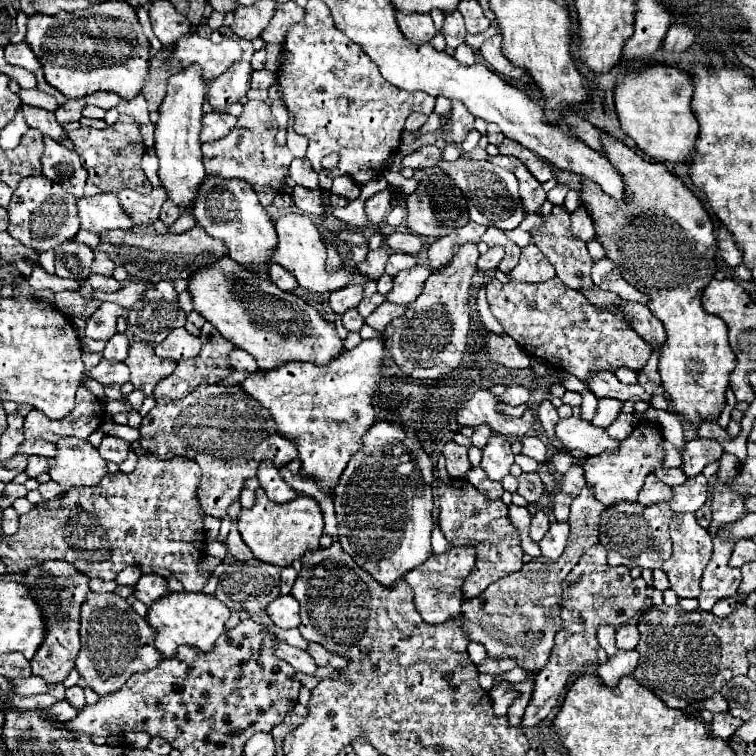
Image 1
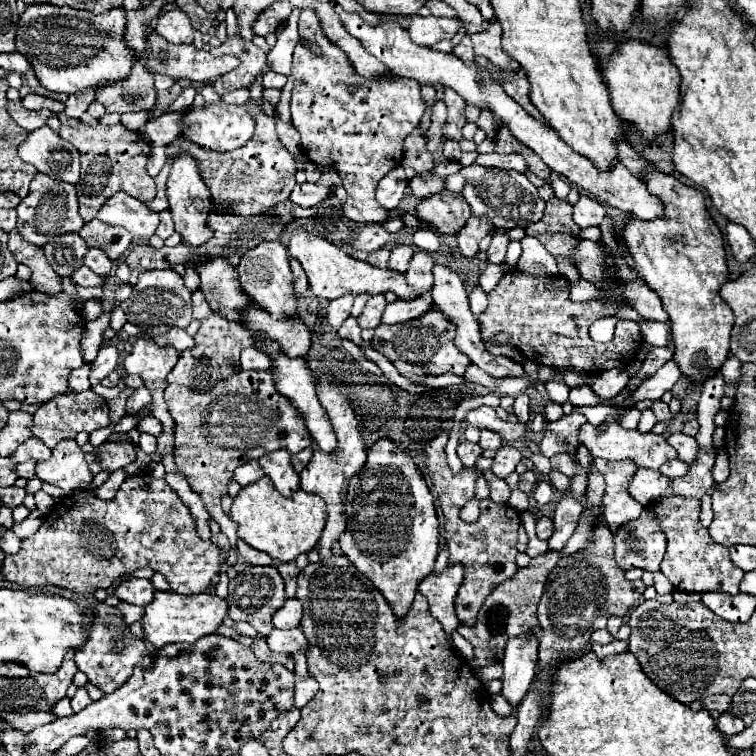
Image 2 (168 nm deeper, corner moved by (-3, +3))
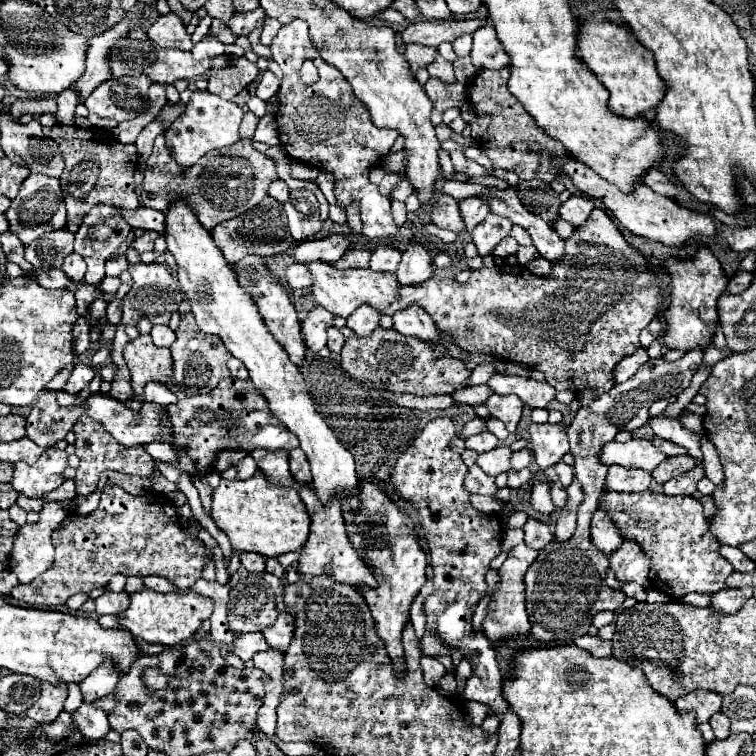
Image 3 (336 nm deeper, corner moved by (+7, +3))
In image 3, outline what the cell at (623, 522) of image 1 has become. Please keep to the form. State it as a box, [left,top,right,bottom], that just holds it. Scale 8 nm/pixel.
[609,540,649,588]

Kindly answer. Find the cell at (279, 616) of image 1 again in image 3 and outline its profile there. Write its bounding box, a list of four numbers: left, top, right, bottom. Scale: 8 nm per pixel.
[263,612,295,654]

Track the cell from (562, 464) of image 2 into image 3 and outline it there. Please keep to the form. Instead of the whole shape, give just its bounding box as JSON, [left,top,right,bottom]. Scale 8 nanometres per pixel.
[555,462,573,488]

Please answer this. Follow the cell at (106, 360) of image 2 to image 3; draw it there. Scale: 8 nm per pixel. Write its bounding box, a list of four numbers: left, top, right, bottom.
[65,364,95,394]

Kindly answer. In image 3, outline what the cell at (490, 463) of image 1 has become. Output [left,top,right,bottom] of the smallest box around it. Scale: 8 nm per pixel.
[477,446,513,476]

